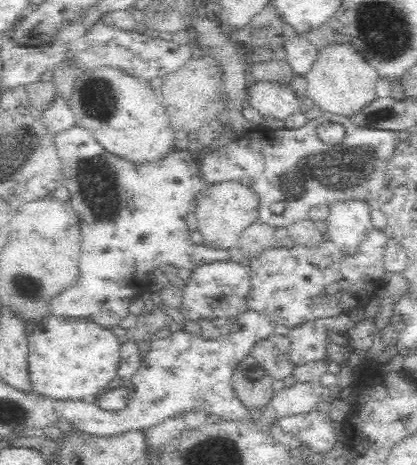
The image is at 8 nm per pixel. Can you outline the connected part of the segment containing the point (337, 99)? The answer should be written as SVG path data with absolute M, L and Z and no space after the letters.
M342 39L342 43L326 45L324 49L318 48L316 61L313 61L312 67L303 76L306 80L305 102L310 111L324 111L346 118L356 115L377 98L376 85L382 80L348 39Z

